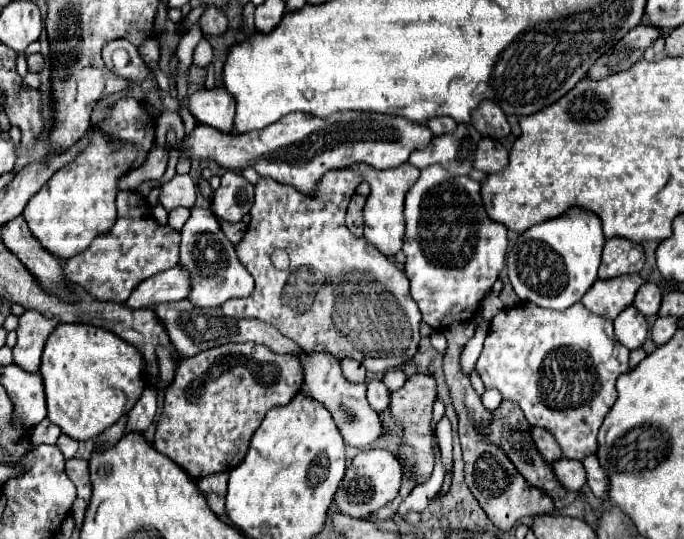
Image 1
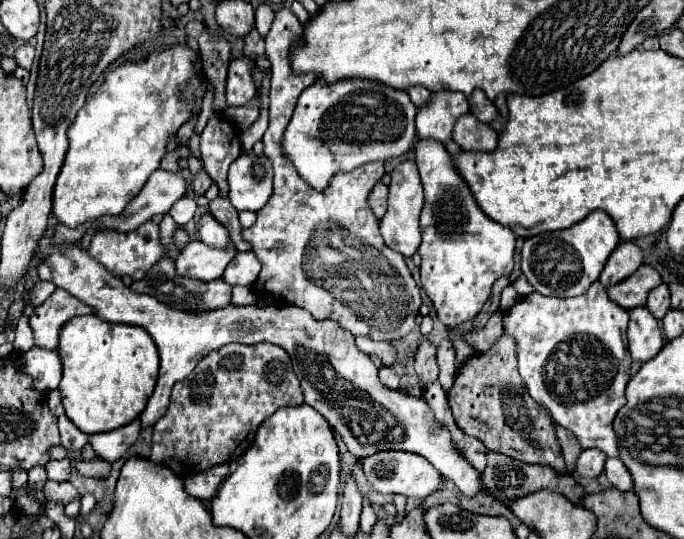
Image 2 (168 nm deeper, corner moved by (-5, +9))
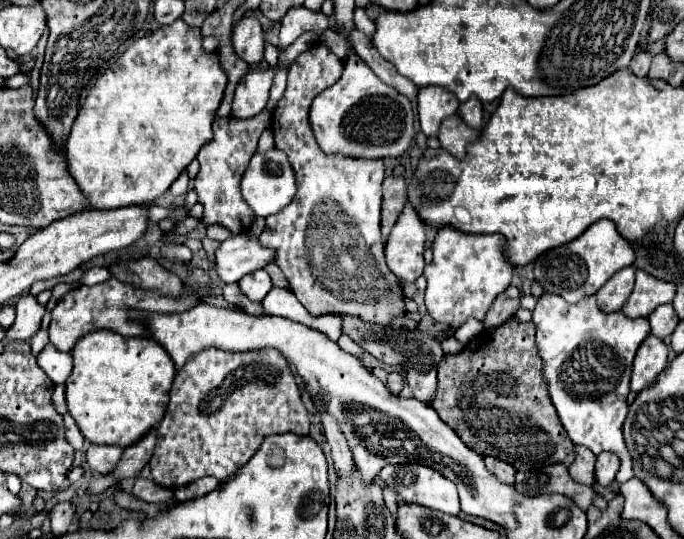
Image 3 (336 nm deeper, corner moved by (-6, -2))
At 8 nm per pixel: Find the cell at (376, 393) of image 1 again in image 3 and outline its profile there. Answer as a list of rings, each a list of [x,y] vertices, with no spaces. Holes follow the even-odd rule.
[[[390,373],[388,375],[388,381],[386,381],[386,387],[394,393],[394,395],[400,395],[400,391],[402,391],[402,387],[404,387],[404,379],[402,379],[402,375],[400,373]]]

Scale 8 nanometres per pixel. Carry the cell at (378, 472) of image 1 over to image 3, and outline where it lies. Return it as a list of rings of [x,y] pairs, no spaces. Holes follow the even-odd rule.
[[[418,463],[386,465],[378,473],[378,479],[382,481],[382,485],[390,487],[392,491],[396,491],[404,503],[416,503],[416,505],[428,507],[432,511],[442,511],[442,513],[450,513],[450,515],[458,515],[460,513],[456,485],[450,479],[442,477],[438,471],[434,471],[434,469],[426,467],[426,465],[418,465]]]

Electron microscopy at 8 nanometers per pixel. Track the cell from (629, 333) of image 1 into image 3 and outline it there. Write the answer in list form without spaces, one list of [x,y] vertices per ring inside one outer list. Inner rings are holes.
[[[648,335],[642,341],[642,347],[636,351],[630,389],[634,393],[638,393],[646,385],[654,383],[654,379],[666,367],[666,363],[668,363],[668,347],[666,347],[666,343],[662,339],[658,339],[658,337],[654,337],[654,335]]]

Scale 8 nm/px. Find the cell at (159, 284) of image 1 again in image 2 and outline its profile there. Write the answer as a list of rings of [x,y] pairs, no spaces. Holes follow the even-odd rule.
[[[199,240],[187,244],[179,258],[175,260],[177,272],[181,276],[197,278],[197,280],[215,280],[221,278],[227,264],[237,256],[237,248],[227,244],[225,248],[213,248]]]

